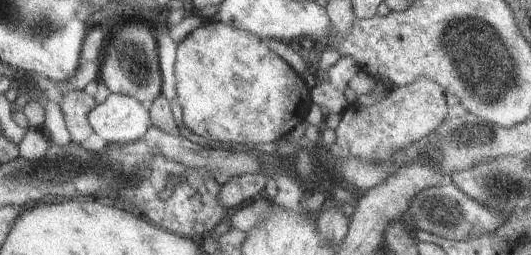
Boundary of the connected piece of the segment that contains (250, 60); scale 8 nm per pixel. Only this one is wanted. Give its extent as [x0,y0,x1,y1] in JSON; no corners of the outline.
[175,20,313,149]

